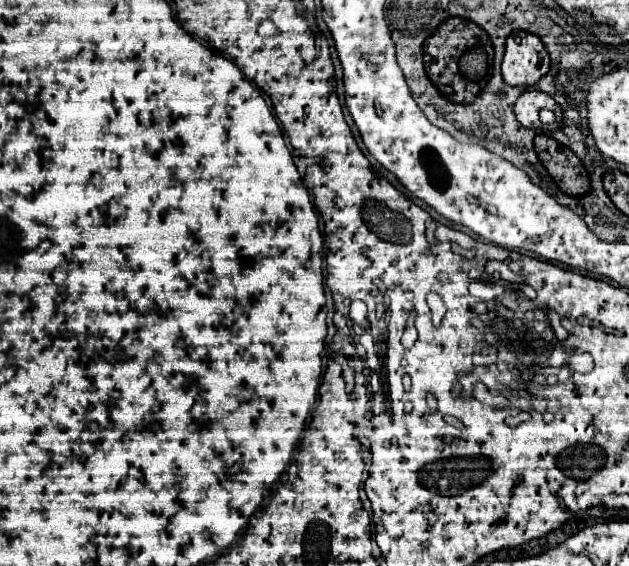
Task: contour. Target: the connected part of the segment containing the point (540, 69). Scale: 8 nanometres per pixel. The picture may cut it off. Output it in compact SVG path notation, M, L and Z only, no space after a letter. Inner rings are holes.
M516 31L506 39L502 77L512 87L534 87L550 71L550 55L542 41L528 31Z

